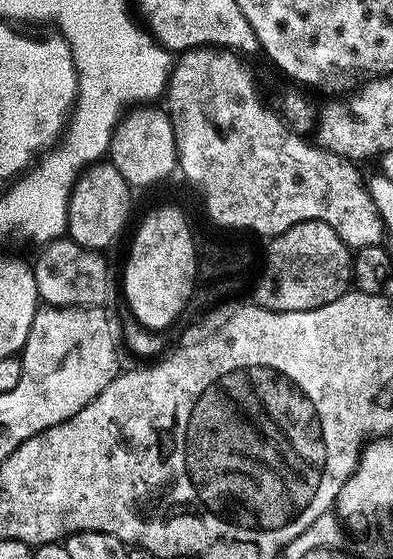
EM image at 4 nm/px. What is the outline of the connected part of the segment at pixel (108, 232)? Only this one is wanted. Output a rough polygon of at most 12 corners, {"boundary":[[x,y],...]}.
{"boundary":[[101,160],[77,177],[67,237],[107,251],[128,222],[128,182]]}

